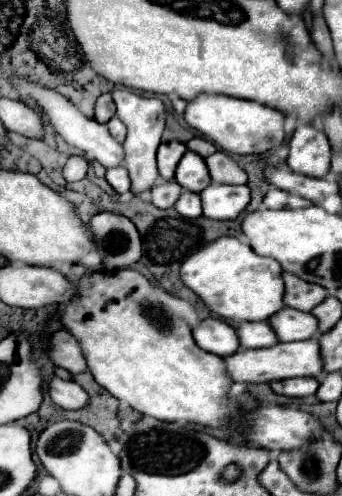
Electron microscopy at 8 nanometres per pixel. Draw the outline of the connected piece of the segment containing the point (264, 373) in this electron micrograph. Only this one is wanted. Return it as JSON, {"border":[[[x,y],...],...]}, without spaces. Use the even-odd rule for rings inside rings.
{"border":[[[318,339],[296,341],[296,343],[278,343],[278,345],[266,347],[266,349],[236,351],[236,355],[226,357],[224,361],[228,365],[228,375],[232,375],[232,381],[236,381],[236,383],[270,383],[270,381],[292,379],[292,377],[320,379],[320,375],[324,373]]]}

